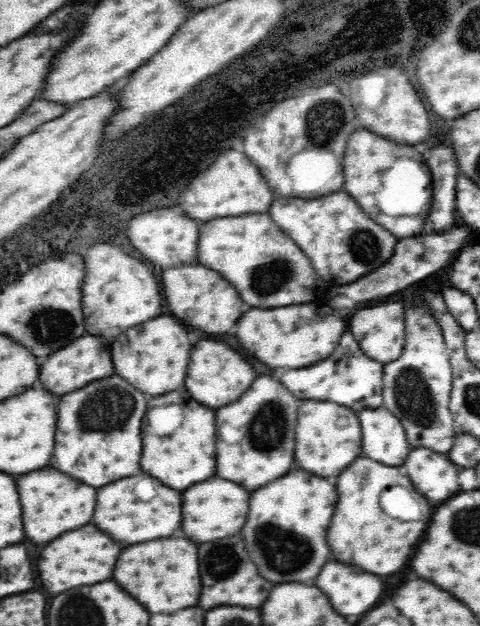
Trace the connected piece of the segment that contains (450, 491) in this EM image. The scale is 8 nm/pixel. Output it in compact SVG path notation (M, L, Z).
M415 447L403 464L415 488L429 500L451 498L459 492L459 473L462 467L450 459L449 453Z

